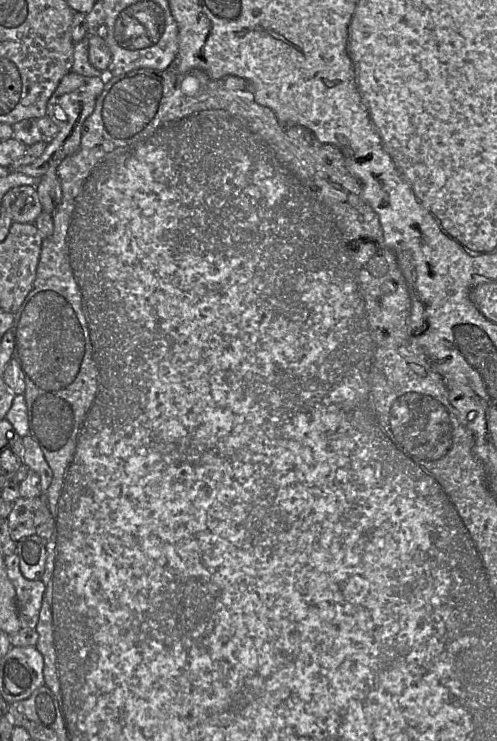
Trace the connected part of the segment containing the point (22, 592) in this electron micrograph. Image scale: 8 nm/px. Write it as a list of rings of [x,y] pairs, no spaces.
[[[16,553],[7,555],[4,559],[7,575],[16,591],[18,617],[21,628],[35,629],[46,586],[41,579],[28,580],[22,575],[19,558]]]

